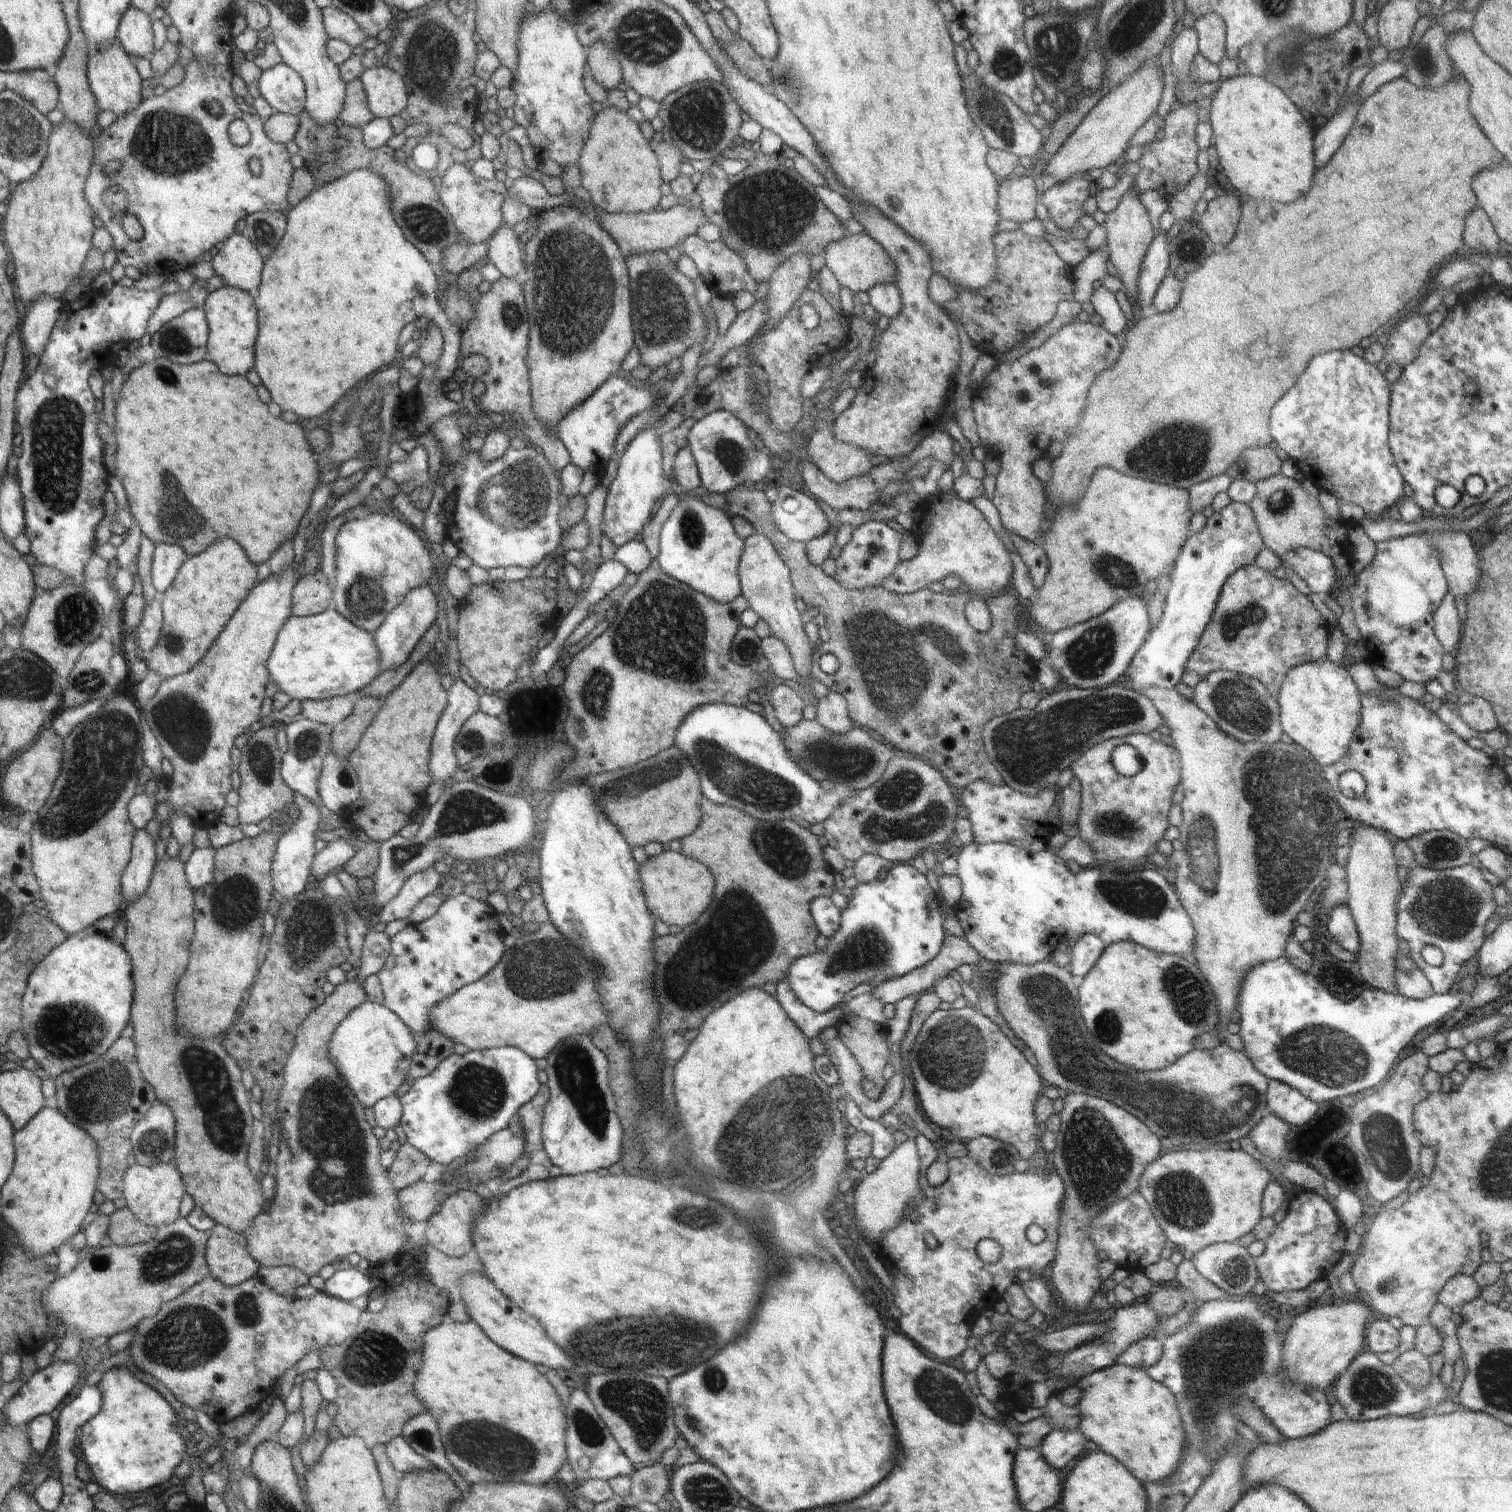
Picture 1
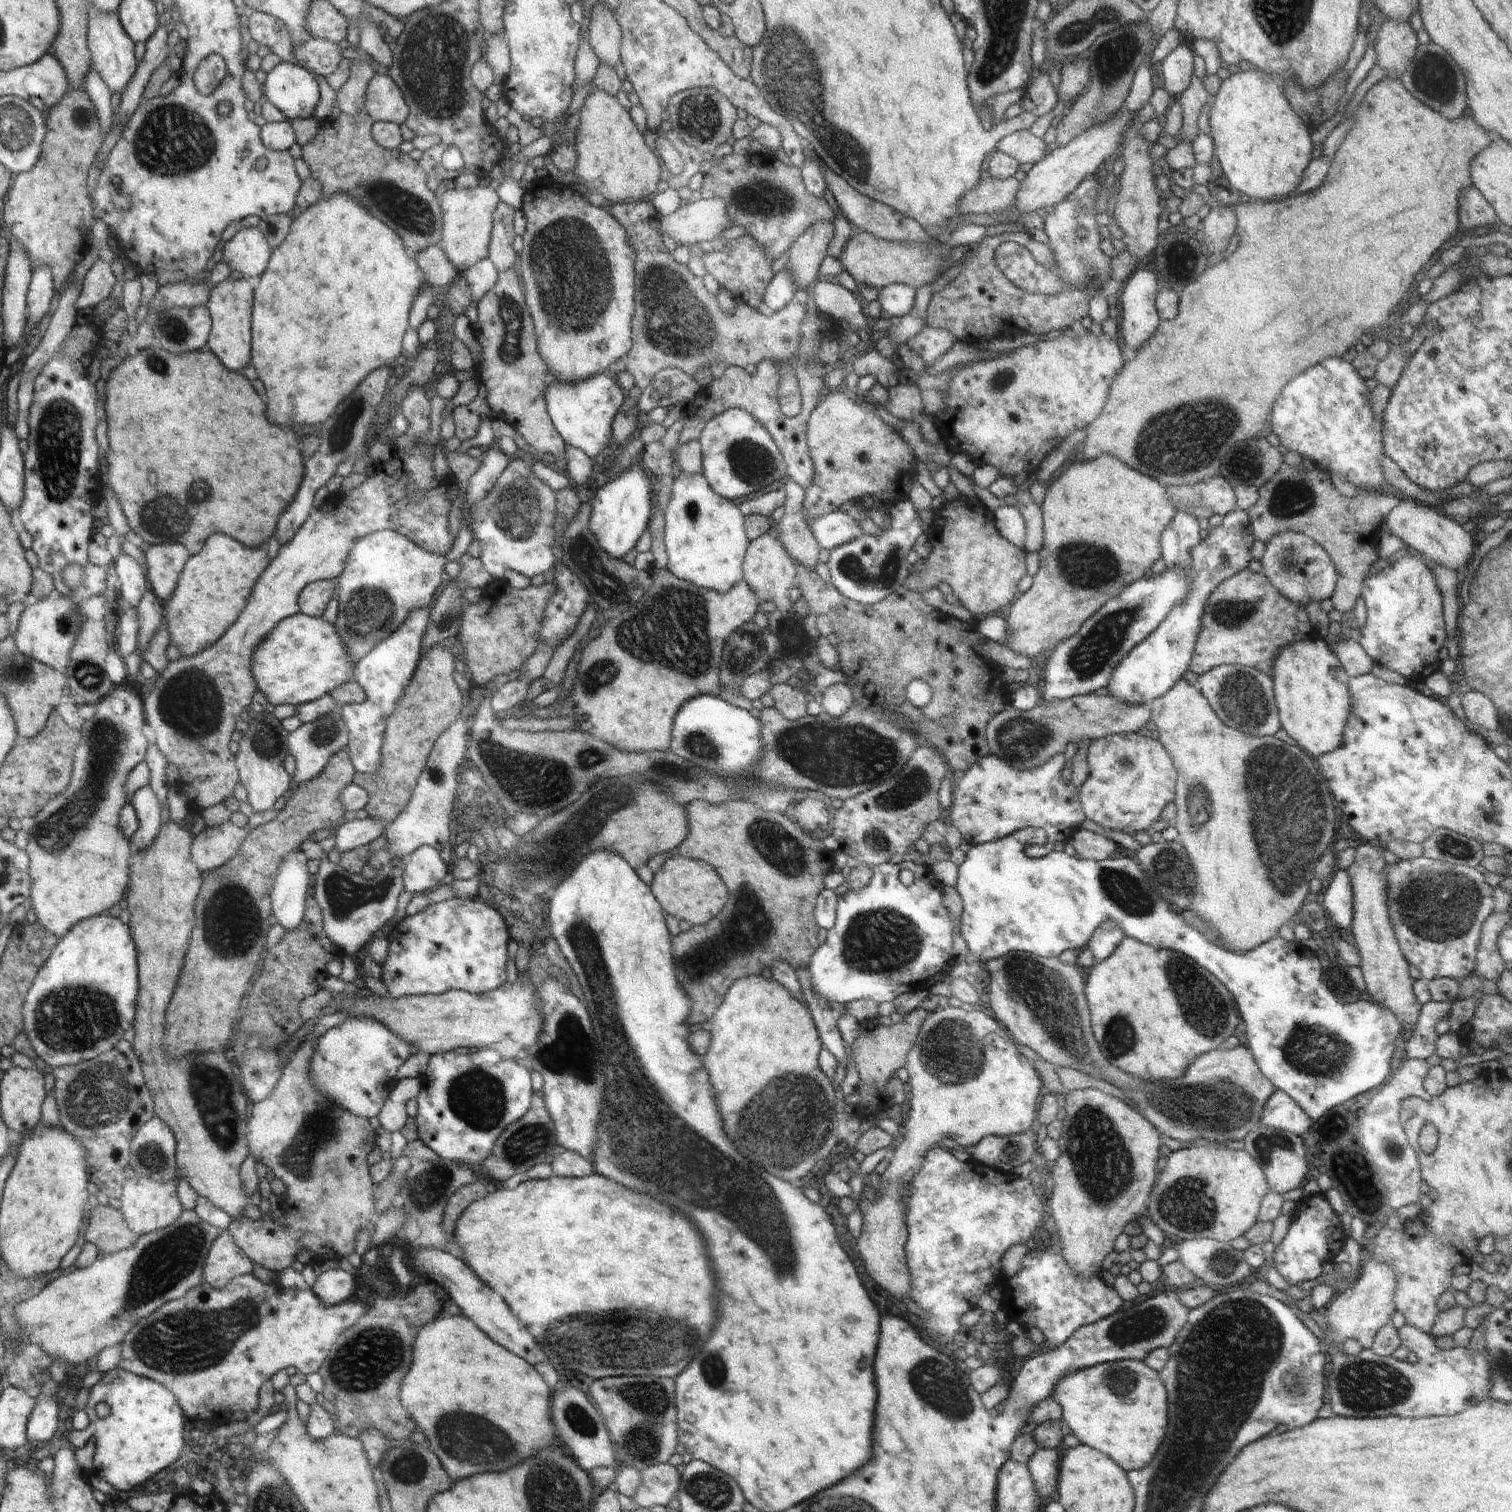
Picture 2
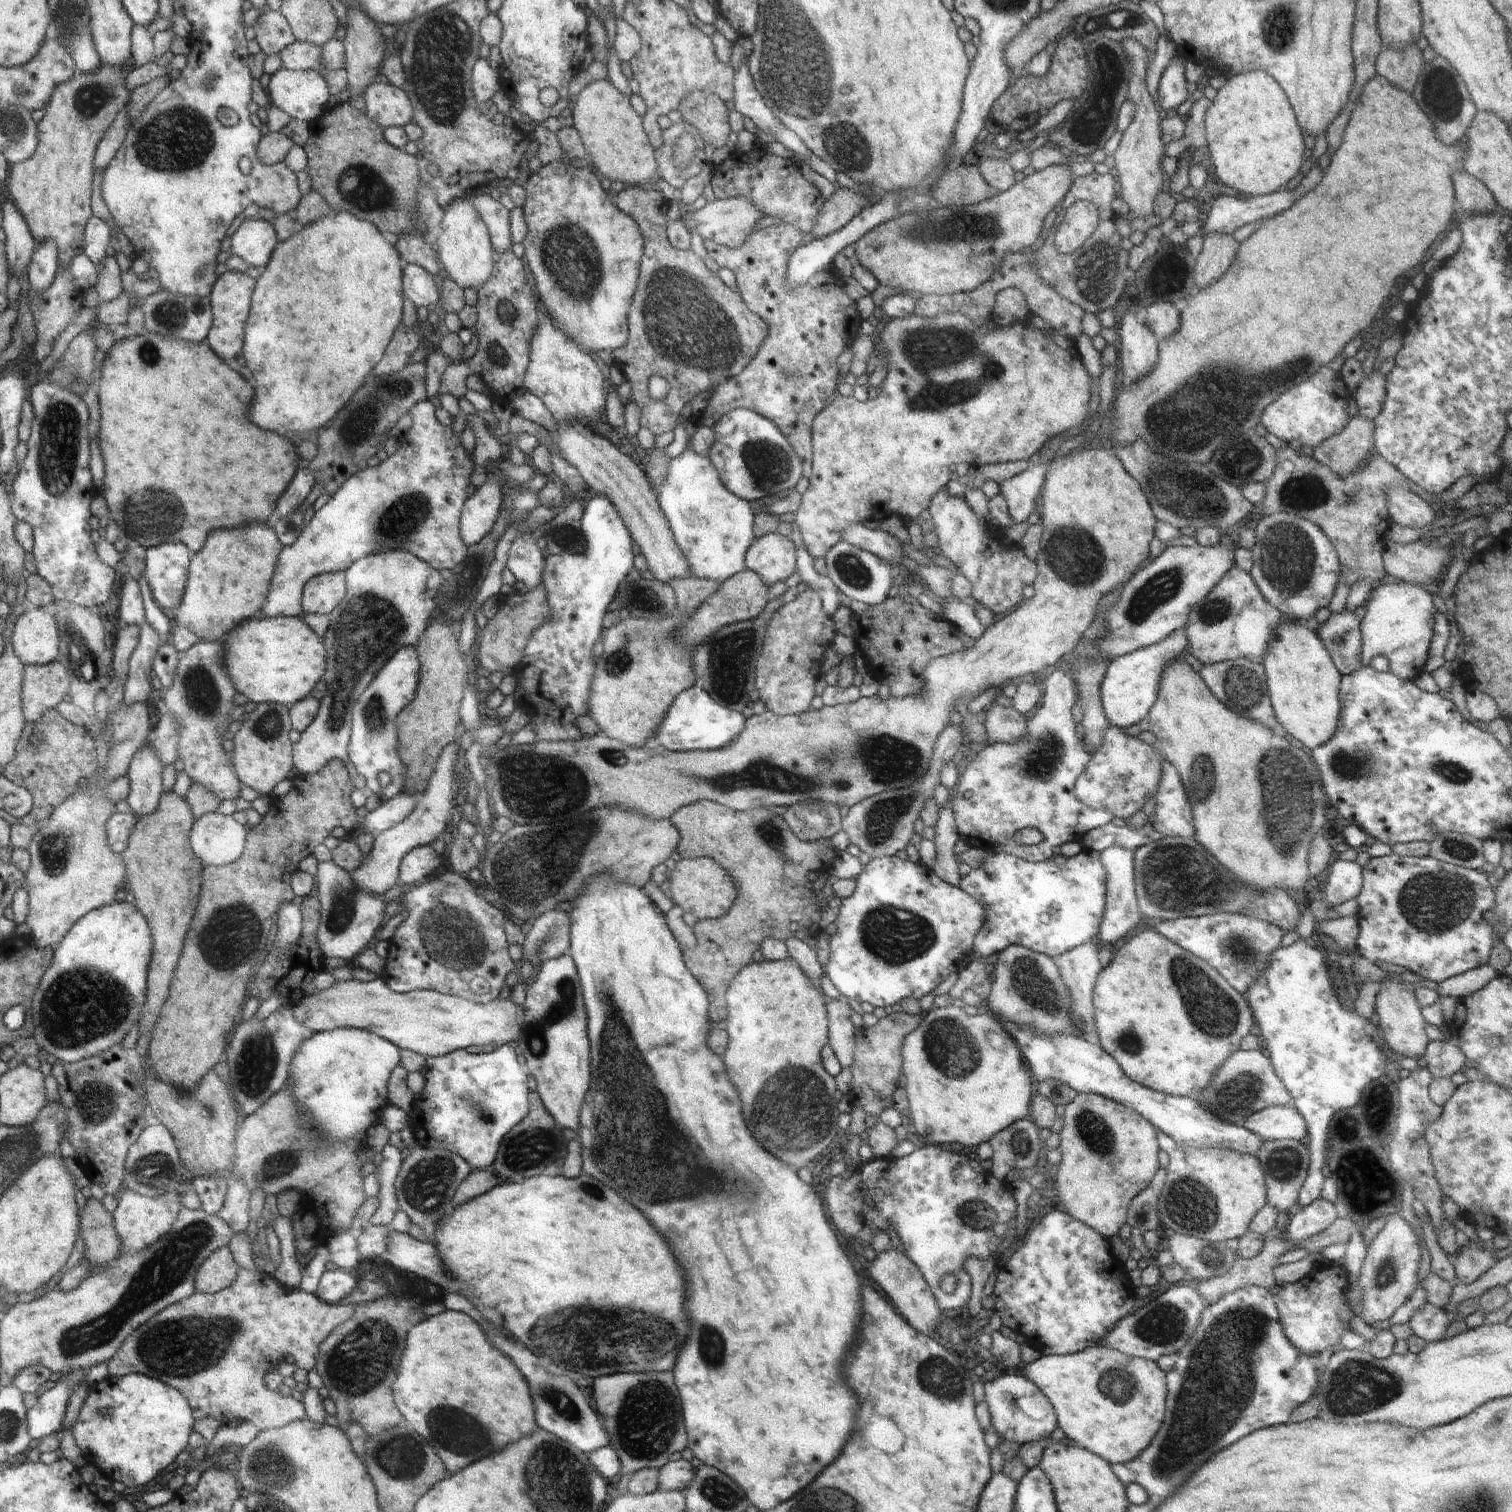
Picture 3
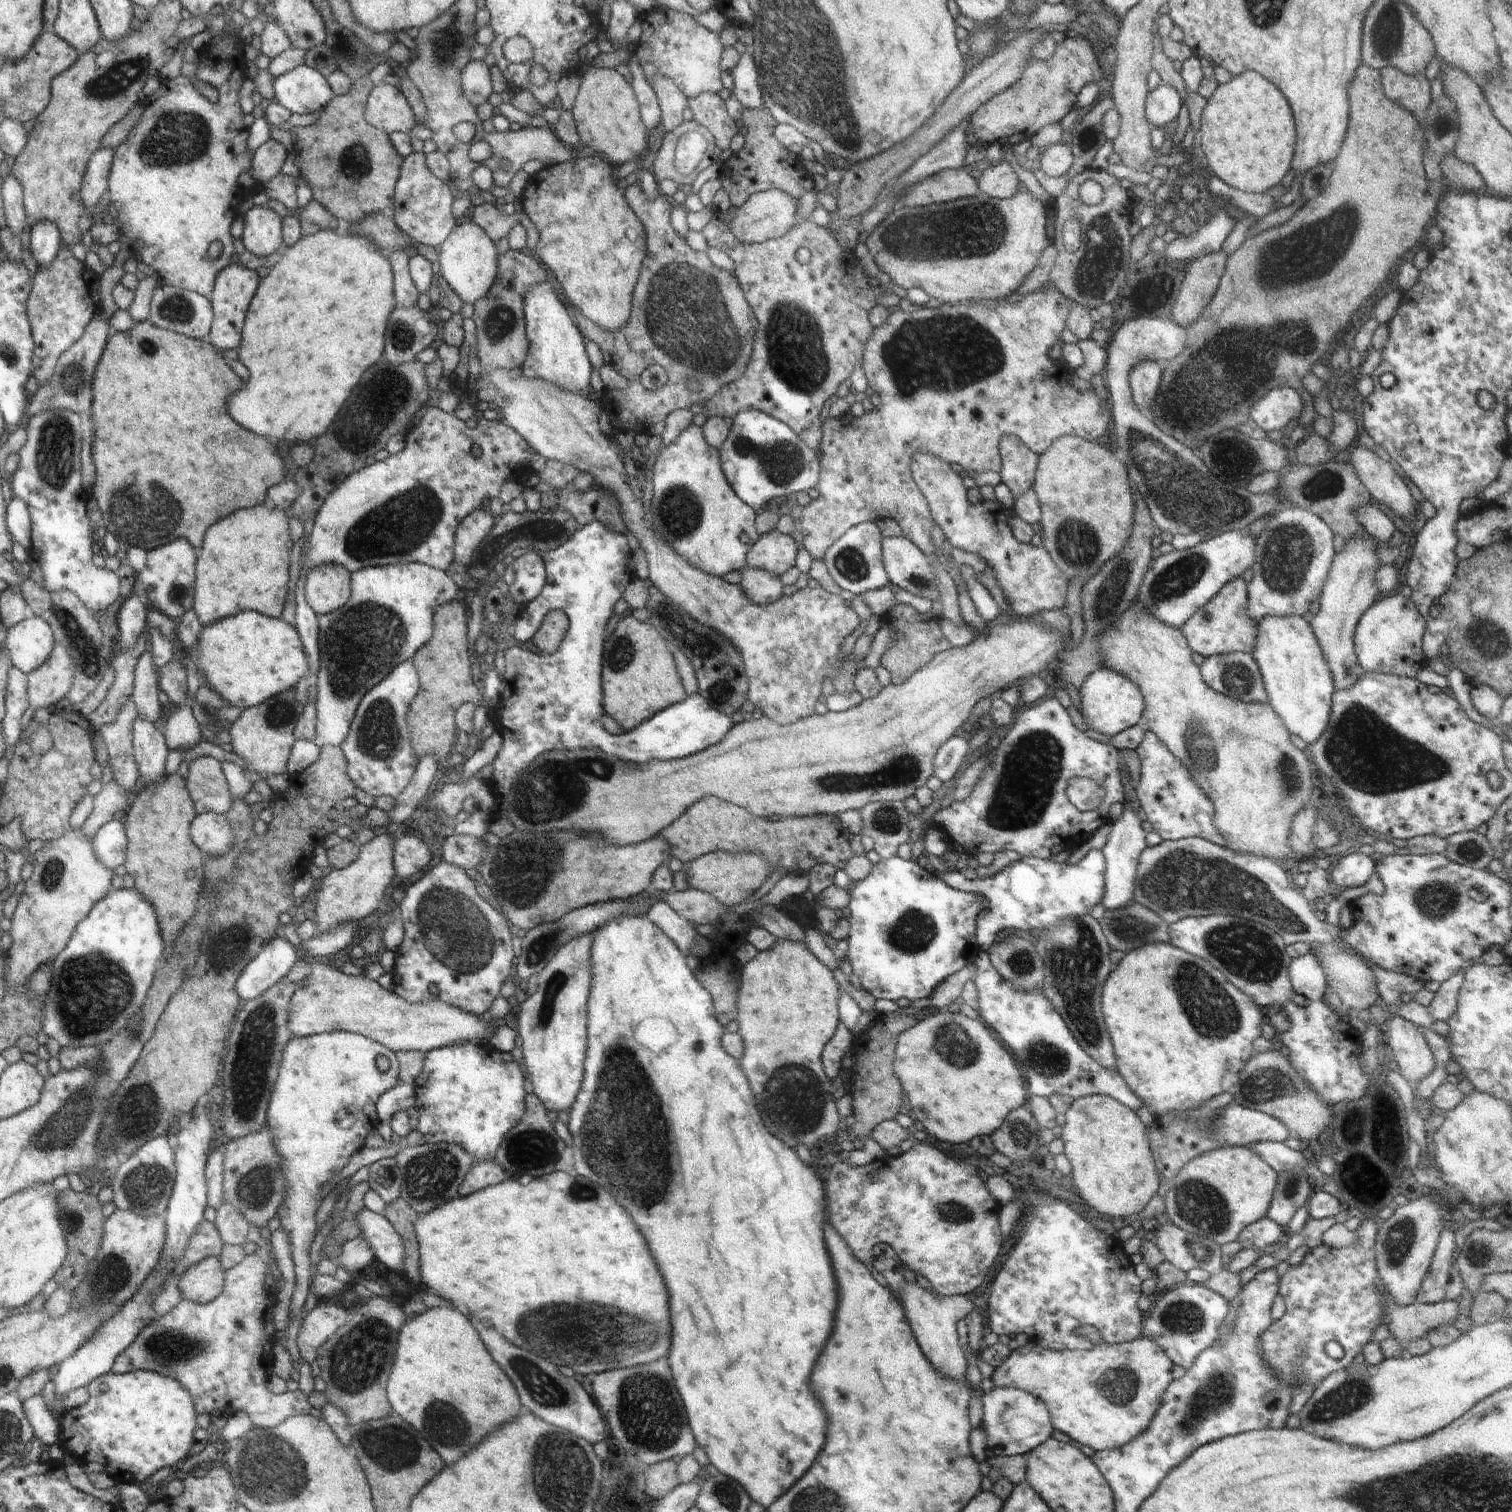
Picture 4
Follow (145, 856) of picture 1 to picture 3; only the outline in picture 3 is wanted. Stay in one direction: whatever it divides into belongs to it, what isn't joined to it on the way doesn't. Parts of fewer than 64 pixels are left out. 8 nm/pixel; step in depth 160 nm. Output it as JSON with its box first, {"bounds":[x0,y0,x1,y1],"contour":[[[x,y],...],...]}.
{"bounds":[128,742,163,817],"contour":[[[147,742],[130,764],[128,802],[136,817],[152,814],[158,808],[163,794],[162,772],[162,762],[158,760],[154,748]]]}

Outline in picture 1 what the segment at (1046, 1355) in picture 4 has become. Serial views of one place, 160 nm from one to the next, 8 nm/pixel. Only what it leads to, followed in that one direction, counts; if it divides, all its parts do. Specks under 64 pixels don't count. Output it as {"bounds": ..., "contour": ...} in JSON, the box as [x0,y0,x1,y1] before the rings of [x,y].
{"bounds":[1074,1363,1185,1482],"contour":[[[1114,1363],[1108,1368],[1080,1377],[1075,1384],[1083,1389],[1081,1399],[1074,1407],[1079,1410],[1078,1429],[1086,1440],[1094,1441],[1102,1452],[1108,1452],[1110,1456],[1120,1460],[1140,1482],[1169,1479],[1182,1458],[1185,1440],[1185,1432],[1176,1408],[1177,1400],[1172,1392],[1154,1380],[1144,1369],[1122,1363]]]}

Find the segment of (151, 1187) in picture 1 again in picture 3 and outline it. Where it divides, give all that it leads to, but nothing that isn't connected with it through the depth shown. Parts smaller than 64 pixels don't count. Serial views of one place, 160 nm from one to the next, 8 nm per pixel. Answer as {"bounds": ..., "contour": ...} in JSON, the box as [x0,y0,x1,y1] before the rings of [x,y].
{"bounds":[114,1188,183,1254],"contour":[[[127,1188],[118,1200],[119,1205],[114,1213],[114,1219],[117,1221],[118,1234],[124,1242],[125,1254],[143,1252],[150,1244],[157,1243],[166,1232],[172,1230],[170,1226],[177,1223],[183,1207],[178,1190],[162,1192],[160,1196],[143,1196]]]}

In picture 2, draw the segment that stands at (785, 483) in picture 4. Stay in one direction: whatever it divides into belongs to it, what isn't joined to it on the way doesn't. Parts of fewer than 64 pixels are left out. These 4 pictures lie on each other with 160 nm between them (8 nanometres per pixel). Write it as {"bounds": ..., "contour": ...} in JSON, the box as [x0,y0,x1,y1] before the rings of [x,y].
{"bounds":[699,408,790,500],"contour":[[[730,408],[713,416],[705,424],[699,438],[703,475],[717,493],[730,500],[754,494],[760,488],[778,484],[783,476],[790,476],[789,465],[781,455],[769,429],[744,409]]]}

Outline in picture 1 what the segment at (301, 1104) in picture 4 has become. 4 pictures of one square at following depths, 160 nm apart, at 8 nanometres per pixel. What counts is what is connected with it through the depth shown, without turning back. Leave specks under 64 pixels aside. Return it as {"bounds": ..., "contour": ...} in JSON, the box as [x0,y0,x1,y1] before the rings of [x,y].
{"bounds":[330,998,417,1108],"contour":[[[366,998],[346,1015],[337,1033],[333,1035],[330,1044],[332,1060],[366,1108],[372,1108],[380,1100],[404,1089],[408,1069],[412,1064],[412,1054],[417,1052],[412,1034],[404,1023],[401,1017],[385,1005],[374,1004]]]}

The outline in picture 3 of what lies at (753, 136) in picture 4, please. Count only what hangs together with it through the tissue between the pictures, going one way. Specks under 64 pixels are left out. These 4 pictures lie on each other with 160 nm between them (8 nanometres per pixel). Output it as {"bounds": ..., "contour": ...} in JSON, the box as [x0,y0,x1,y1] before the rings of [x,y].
{"bounds":[711,143,826,235],"contour":[[[760,143],[746,154],[733,152],[722,164],[714,165],[711,185],[716,199],[748,198],[764,217],[776,217],[781,225],[796,226],[803,235],[812,232],[826,202],[818,188],[806,180],[802,165],[790,157],[772,154]]]}

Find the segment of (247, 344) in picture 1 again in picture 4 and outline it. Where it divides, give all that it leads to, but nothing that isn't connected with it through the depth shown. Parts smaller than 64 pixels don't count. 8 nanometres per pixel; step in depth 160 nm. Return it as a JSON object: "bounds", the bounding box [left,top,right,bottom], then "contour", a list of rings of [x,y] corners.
{"bounds":[208,259,262,350],"contour":[[[236,259],[217,275],[212,296],[209,297],[212,301],[214,320],[208,340],[214,344],[214,348],[226,350],[226,348],[238,346],[238,342],[242,340],[240,332],[242,332],[244,316],[246,316],[250,302],[260,286],[260,280],[262,280],[262,272],[245,268]]]}

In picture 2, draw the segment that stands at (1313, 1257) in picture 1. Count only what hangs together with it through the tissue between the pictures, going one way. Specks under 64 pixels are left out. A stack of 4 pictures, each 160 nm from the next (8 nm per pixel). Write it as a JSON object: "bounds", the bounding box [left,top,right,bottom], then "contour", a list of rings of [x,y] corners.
{"bounds":[1273,1194,1346,1286],"contour":[[[1323,1194],[1303,1197],[1296,1203],[1295,1211],[1282,1243],[1273,1253],[1278,1272],[1285,1278],[1290,1286],[1296,1282],[1308,1282],[1321,1276],[1322,1262],[1332,1260],[1344,1248],[1346,1233],[1342,1228],[1340,1217],[1337,1215]]]}

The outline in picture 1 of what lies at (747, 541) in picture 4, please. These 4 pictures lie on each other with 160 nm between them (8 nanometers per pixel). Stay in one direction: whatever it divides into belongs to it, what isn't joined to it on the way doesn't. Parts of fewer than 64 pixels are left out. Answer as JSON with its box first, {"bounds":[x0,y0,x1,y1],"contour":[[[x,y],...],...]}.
{"bounds":[656,492,746,602],"contour":[[[680,492],[678,502],[670,516],[664,521],[659,534],[659,553],[656,560],[662,572],[678,582],[689,585],[694,590],[709,596],[718,602],[732,602],[741,595],[740,560],[744,555],[746,541],[741,539],[734,530],[730,516],[697,497],[696,492]]]}

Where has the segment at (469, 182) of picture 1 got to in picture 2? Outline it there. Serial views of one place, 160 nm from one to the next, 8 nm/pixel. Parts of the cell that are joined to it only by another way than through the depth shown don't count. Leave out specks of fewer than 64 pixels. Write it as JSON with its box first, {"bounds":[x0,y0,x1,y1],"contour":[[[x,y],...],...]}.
{"bounds":[442,181,500,274],"contour":[[[480,181],[474,188],[467,190],[452,189],[442,194],[442,212],[444,230],[442,244],[446,258],[457,268],[458,274],[464,273],[476,262],[489,256],[489,244],[492,242],[493,216],[500,198],[497,191],[486,181]]]}

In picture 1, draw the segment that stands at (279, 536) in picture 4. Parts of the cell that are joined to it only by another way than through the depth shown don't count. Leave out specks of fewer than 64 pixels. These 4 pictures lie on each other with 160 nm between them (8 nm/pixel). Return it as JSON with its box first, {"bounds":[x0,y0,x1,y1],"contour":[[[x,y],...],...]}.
{"bounds":[146,538,257,680],"contour":[[[230,538],[218,540],[218,544],[202,552],[202,556],[190,556],[177,572],[172,586],[160,595],[163,627],[157,645],[146,657],[148,668],[162,680],[192,671],[257,583],[257,566]]]}

